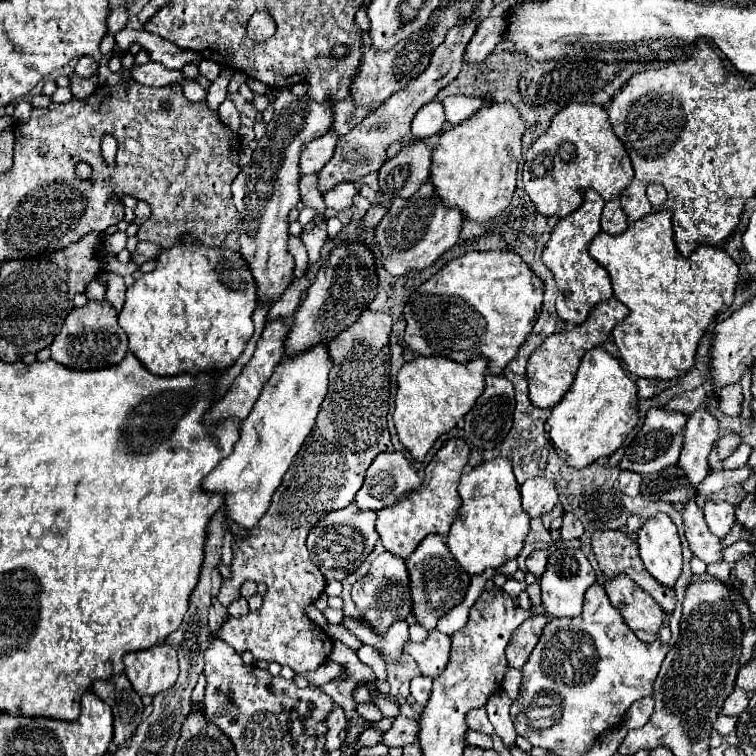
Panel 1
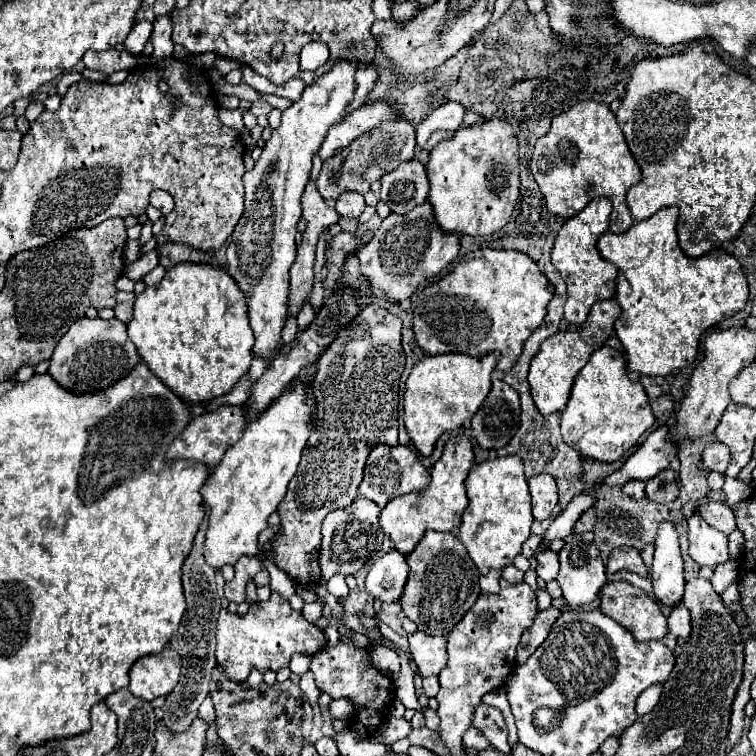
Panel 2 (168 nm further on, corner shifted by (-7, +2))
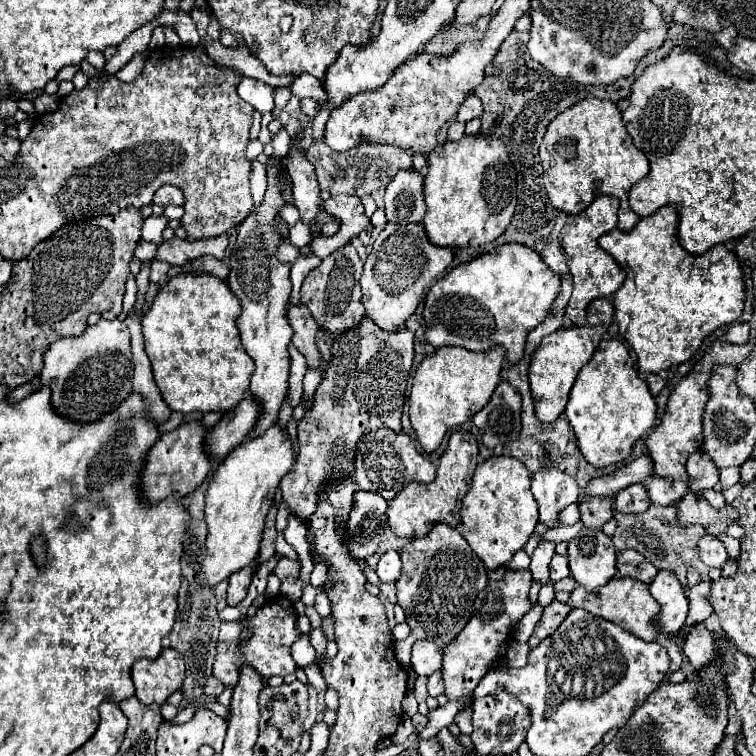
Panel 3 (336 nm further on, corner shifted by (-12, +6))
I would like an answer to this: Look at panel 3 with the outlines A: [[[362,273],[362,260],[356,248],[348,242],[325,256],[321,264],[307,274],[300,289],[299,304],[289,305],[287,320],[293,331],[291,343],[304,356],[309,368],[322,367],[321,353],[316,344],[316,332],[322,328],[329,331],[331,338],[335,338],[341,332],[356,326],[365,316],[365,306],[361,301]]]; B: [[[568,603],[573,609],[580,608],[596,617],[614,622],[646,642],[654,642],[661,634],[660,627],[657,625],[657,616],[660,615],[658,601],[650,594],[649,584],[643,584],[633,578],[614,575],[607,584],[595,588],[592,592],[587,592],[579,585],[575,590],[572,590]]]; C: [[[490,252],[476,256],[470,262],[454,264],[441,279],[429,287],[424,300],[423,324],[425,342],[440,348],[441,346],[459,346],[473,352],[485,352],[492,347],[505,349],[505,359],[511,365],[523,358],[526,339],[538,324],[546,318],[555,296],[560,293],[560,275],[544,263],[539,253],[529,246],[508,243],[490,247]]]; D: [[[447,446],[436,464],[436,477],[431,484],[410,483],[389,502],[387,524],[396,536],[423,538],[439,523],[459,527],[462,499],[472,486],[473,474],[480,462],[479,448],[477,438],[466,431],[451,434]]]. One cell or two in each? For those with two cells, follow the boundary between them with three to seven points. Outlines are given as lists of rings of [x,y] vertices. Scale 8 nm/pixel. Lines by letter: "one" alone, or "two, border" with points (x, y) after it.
A: two, border (299, 303), (307, 308), (321, 327)
B: one
C: one
D: one

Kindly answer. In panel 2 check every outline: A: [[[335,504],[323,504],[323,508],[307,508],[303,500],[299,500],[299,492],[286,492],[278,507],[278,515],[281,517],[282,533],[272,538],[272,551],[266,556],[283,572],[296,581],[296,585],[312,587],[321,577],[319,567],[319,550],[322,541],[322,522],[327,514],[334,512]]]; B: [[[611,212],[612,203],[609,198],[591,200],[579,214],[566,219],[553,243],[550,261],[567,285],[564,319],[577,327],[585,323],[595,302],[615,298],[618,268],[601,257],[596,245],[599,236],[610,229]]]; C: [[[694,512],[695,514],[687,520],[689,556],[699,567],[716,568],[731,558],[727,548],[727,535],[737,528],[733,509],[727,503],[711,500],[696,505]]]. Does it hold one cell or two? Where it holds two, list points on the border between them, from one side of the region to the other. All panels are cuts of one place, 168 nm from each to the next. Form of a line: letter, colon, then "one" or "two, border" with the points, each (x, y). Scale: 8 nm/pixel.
A: one
B: one
C: two, border (695, 514), (711, 526), (726, 535)

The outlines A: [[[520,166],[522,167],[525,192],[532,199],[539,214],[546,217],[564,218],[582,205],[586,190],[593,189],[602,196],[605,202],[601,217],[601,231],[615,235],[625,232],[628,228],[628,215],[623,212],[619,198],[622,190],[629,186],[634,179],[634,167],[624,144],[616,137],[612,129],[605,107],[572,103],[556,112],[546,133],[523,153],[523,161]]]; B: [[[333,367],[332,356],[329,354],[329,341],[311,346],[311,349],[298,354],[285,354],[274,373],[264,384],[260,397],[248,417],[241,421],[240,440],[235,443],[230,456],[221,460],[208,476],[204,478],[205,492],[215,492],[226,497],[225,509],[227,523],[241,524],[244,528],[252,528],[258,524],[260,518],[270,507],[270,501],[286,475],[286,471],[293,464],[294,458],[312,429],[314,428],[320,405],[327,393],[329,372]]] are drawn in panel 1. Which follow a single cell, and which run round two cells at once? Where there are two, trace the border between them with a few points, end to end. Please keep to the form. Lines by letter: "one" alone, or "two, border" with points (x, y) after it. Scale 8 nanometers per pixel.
A: one
B: one

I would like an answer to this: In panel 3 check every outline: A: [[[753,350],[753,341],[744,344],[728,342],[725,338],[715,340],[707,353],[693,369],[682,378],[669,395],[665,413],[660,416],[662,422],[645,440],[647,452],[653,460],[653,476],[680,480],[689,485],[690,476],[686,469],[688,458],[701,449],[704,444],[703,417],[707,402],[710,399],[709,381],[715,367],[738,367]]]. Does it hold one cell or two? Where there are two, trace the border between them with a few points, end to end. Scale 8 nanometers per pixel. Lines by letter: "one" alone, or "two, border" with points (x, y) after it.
A: one

